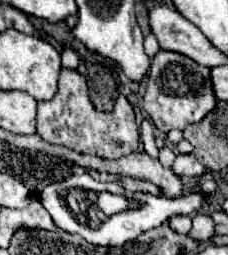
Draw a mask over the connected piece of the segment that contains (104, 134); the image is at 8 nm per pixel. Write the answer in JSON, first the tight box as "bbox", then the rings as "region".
{"bbox":[36,67,138,159],"region":[[[62,67],[58,91],[50,101],[38,101],[38,115],[36,115],[36,133],[54,145],[64,145],[72,151],[98,155],[104,159],[120,159],[138,147],[138,125],[134,119],[134,109],[124,95],[120,95],[114,103],[110,113],[98,111],[92,101],[88,99],[86,79],[74,71]]]}

